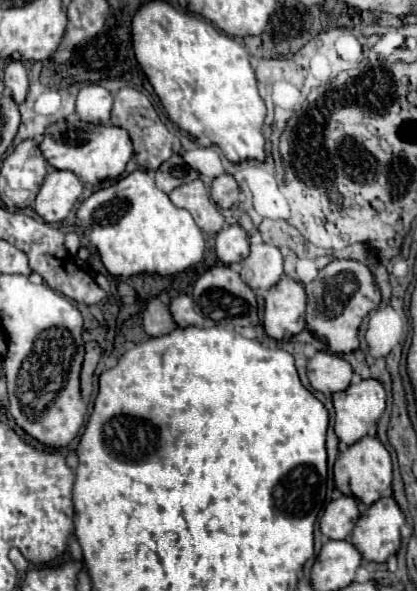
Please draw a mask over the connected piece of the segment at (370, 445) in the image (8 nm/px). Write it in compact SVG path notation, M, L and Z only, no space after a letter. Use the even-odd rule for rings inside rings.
M363 436L359 442L339 454L333 468L335 488L345 496L355 498L355 502L369 506L381 498L383 490L391 488L391 466L391 456L385 446L375 436Z

